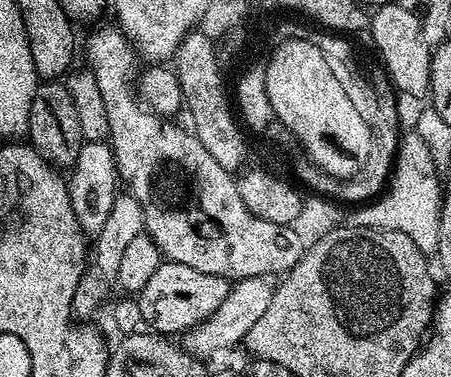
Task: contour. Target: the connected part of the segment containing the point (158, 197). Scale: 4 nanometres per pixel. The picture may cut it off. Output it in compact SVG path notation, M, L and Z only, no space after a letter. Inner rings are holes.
M117 27L98 28L86 40L86 60L88 63L88 70L96 78L96 83L100 86L100 95L104 98L104 110L108 114L108 126L110 127L110 135L108 143L114 149L114 161L118 164L118 178L119 181L126 182L130 180L130 188L128 188L129 195L133 196L139 204L142 205L142 223L144 225L145 235L153 240L154 245L162 251L163 257L167 261L175 264L183 264L184 266L192 266L192 270L200 270L204 274L212 274L213 276L224 276L231 281L237 282L246 279L248 276L264 276L269 277L270 272L278 272L277 274L285 274L290 269L296 267L299 260L302 258L303 246L300 240L294 233L291 225L277 224L276 222L268 222L262 220L258 216L253 216L250 213L250 206L247 197L242 196L242 192L238 189L238 184L234 181L235 177L224 170L224 166L220 166L220 162L216 162L216 158L212 158L212 154L208 154L208 150L204 150L204 146L198 141L197 136L193 131L182 128L177 128L174 122L164 122L163 117L156 116L152 112L143 110L140 107L140 101L136 95L135 89L132 85L136 80L136 71L134 67L140 63L139 57L136 55L134 45L126 39L126 36Z

